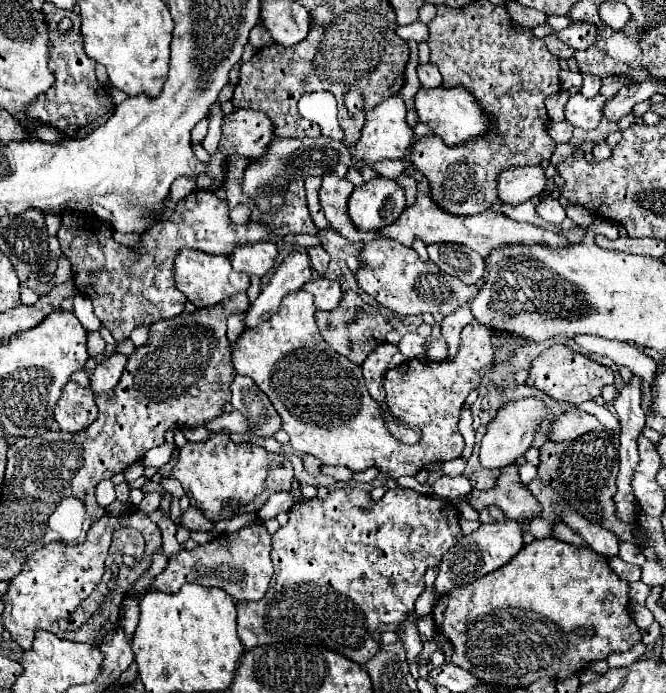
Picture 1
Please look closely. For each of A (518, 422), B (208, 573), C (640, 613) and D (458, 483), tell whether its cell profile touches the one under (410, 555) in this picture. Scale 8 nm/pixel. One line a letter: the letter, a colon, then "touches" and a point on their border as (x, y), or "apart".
A: apart
B: touches (272, 576)
C: apart
D: touches (442, 498)

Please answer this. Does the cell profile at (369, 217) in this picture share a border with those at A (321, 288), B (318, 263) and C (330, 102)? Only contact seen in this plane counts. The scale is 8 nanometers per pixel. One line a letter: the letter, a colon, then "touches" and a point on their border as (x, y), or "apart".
A: apart
B: apart
C: apart

